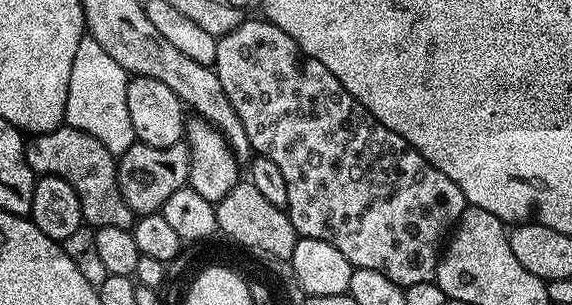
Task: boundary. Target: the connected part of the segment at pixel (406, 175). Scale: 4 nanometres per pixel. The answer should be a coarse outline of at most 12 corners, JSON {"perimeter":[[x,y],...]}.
{"perimeter":[[269,20],[212,69],[298,237],[402,288],[463,190]]}

